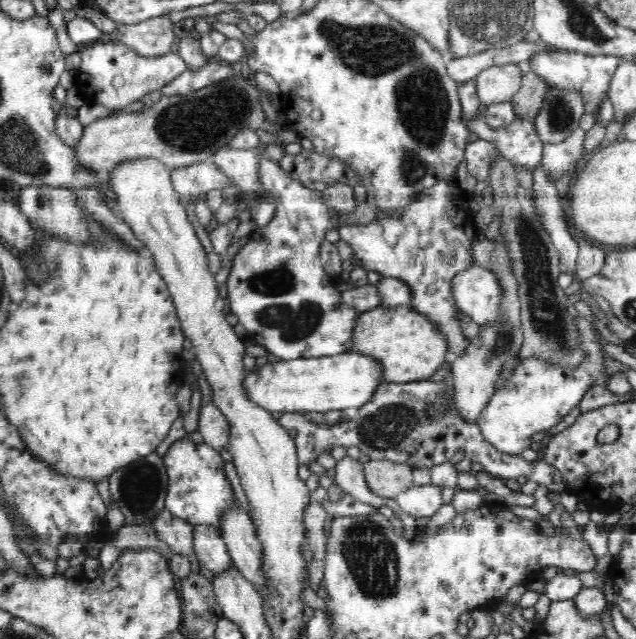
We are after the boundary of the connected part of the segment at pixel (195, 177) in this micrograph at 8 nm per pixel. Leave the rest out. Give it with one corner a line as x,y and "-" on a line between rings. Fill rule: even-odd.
205,161
195,164
191,164
186,167
179,167
171,170
171,183
173,183
173,189
175,193
179,194
179,200
185,207
189,203
197,203
199,196
209,193
211,190
223,190
233,184
233,181
229,179
223,173
223,171
213,162

